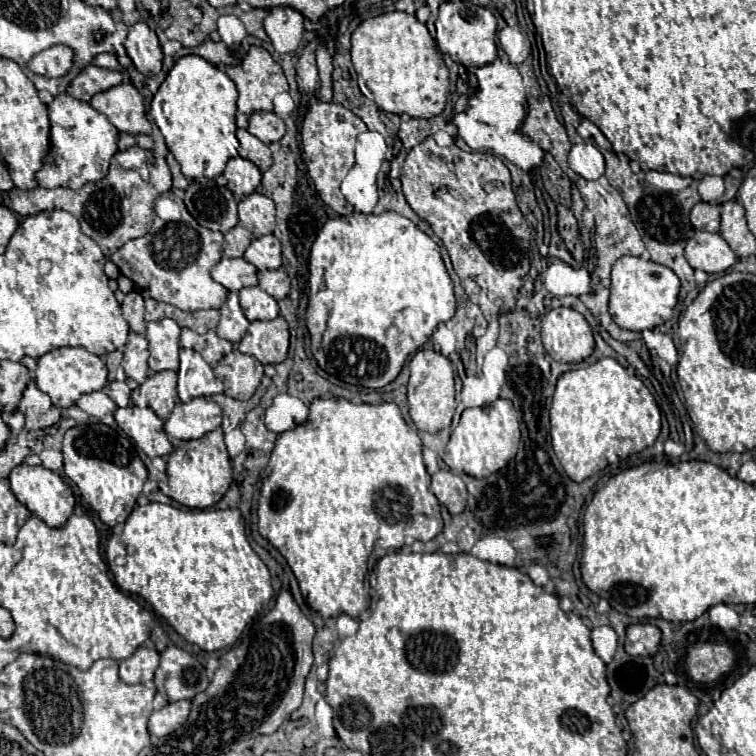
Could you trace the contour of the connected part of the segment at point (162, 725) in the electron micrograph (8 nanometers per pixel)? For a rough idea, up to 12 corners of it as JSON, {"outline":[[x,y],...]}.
{"outline":[[190,700],[156,710],[148,732],[164,738],[178,730],[190,714]]}

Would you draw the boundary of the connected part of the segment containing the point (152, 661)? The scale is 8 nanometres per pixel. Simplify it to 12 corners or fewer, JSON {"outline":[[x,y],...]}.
{"outline":[[140,646],[120,662],[126,684],[144,684],[154,678],[158,652]]}

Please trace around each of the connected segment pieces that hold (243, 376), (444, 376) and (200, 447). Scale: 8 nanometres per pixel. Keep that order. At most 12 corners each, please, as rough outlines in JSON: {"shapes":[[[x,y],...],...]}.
{"shapes":[[[234,350],[214,364],[230,398],[248,400],[264,376],[256,358]],[[432,348],[410,360],[408,408],[418,430],[448,428],[452,362]],[[222,430],[168,456],[174,502],[210,508],[232,482]]]}

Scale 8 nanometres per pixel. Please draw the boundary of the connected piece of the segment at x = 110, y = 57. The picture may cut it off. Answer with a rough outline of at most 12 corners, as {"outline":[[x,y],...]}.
{"outline":[[98,54],[92,64],[106,70],[124,70],[114,54]]}

